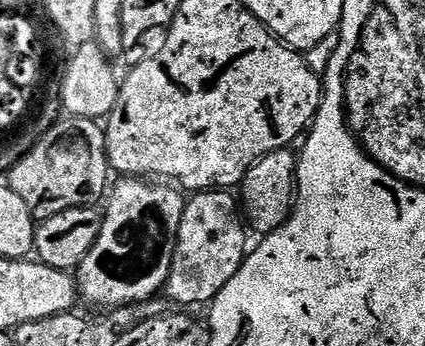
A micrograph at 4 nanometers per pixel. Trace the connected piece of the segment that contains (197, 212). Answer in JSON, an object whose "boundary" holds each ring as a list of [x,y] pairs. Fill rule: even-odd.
{"boundary":[[[223,188],[192,193],[184,205],[181,224],[177,228],[173,264],[165,294],[180,302],[183,308],[191,308],[187,306],[194,302],[210,303],[219,295],[221,288],[229,284],[247,257],[249,245],[246,233],[241,206],[234,193]]]}

